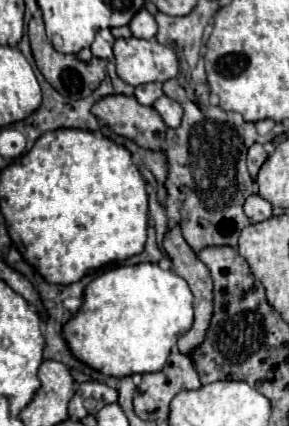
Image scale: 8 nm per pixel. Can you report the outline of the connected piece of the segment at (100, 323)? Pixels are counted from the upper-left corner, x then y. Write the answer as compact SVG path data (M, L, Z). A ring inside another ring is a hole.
M136 264L136 266L118 266L100 276L96 276L84 292L84 306L78 314L64 326L64 338L72 354L92 366L94 370L108 376L130 376L158 372L166 358L176 346L178 338L186 334L194 322L194 296L188 288L188 282L172 270L162 270L158 264Z

